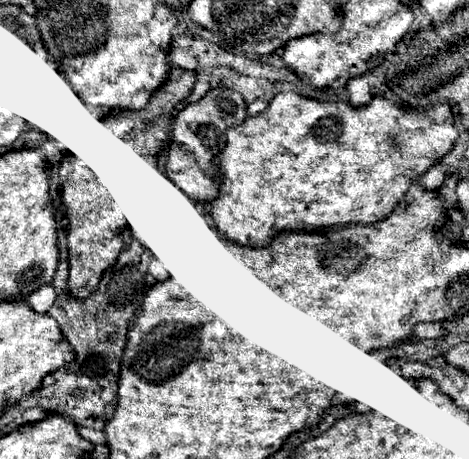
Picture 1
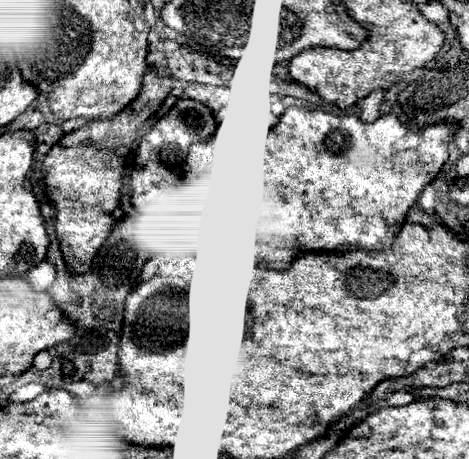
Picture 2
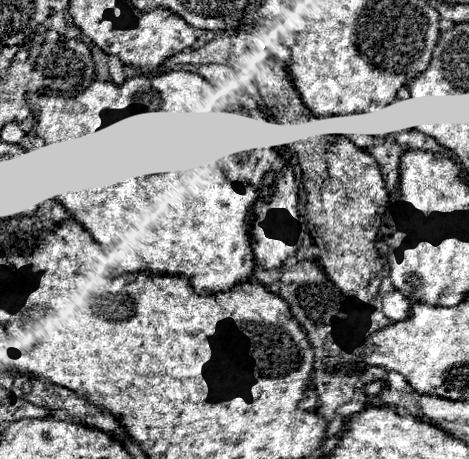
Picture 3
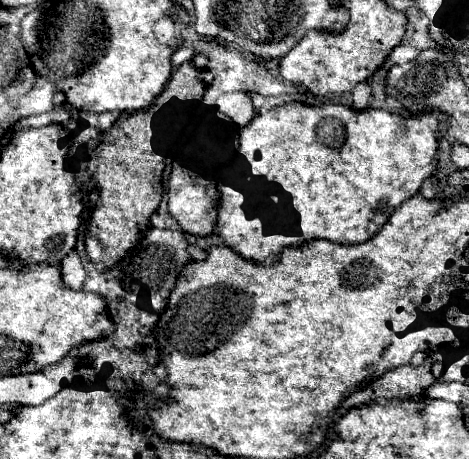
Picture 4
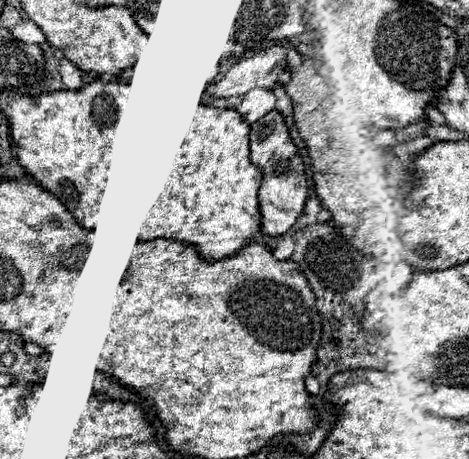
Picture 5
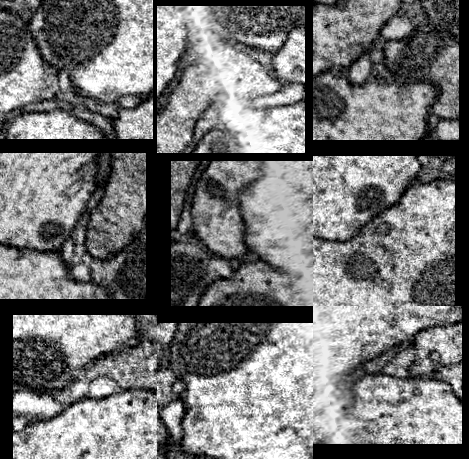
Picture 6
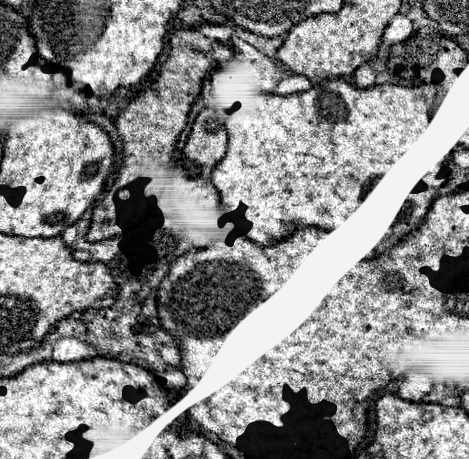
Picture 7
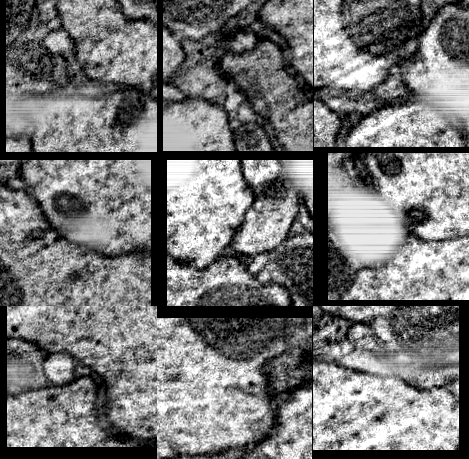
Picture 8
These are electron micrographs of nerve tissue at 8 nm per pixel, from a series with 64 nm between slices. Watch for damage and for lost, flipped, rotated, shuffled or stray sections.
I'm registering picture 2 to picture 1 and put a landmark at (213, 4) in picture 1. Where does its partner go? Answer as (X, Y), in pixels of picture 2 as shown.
(182, 10)

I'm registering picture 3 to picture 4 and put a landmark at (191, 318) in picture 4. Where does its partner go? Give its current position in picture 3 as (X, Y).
(272, 346)

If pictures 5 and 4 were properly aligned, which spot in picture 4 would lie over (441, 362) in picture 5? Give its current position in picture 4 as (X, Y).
(35, 350)

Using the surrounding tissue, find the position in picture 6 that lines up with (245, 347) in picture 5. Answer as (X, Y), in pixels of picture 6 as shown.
(245, 372)

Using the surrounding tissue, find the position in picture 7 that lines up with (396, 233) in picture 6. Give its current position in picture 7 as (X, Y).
(422, 248)

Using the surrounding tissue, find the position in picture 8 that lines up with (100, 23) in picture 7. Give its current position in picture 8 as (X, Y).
(355, 31)

